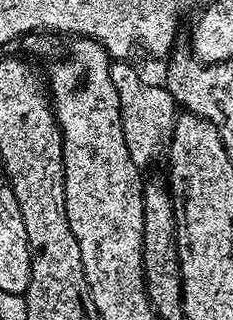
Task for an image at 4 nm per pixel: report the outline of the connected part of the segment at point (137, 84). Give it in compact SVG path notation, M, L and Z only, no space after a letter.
M111 59L110 73L112 86L116 86L116 94L122 107L122 129L124 130L124 146L128 146L128 154L132 154L132 162L139 170L146 167L167 151L174 123L178 121L180 109L174 103L172 94L161 83L146 84L138 68L130 60Z

